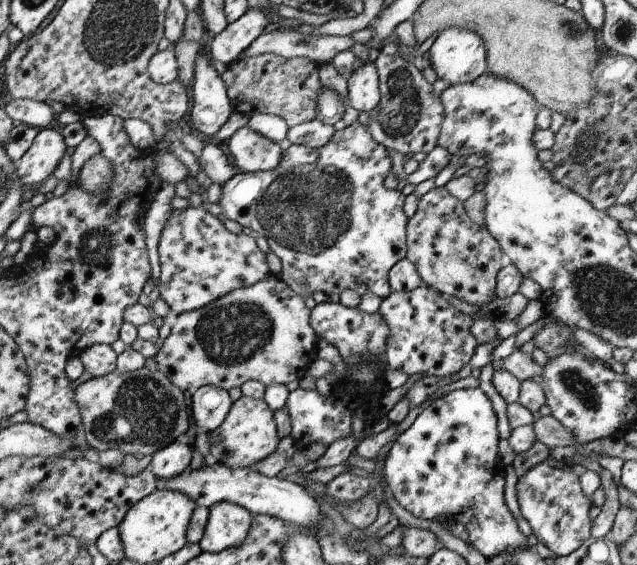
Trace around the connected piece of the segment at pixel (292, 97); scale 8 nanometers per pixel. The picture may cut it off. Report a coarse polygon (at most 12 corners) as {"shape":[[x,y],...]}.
{"shape":[[263,54],[220,77],[234,113],[317,118],[318,64]]}

